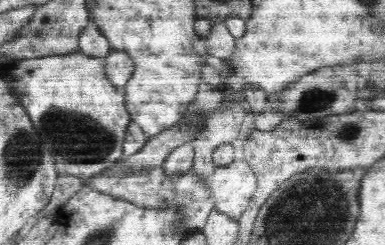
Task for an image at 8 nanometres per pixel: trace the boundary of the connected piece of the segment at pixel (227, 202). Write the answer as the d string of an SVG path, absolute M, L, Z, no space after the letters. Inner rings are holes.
M236 159L225 166L214 167L209 179L215 197L216 209L236 221L239 220L249 208L250 202L256 193L257 179L252 168L245 161Z

